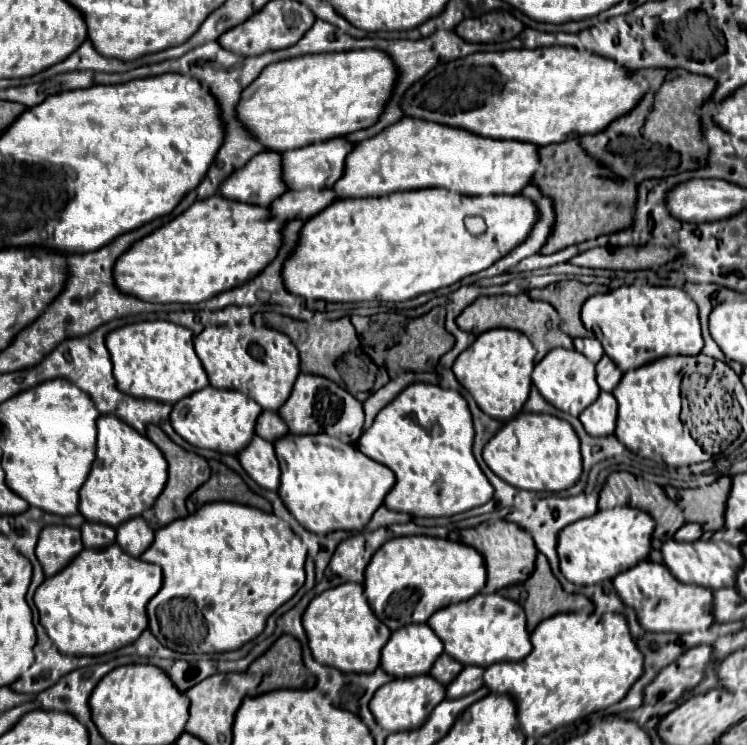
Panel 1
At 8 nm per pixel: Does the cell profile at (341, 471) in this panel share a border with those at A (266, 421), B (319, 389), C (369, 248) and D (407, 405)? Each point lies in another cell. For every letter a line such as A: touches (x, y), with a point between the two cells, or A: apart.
A: touches (280, 437)
B: touches (324, 433)
C: apart
D: touches (380, 463)

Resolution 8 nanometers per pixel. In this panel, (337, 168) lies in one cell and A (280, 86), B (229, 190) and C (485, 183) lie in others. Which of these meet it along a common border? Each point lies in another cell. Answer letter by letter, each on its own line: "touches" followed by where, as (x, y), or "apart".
A: touches (313, 143)
B: touches (283, 173)
C: touches (344, 165)

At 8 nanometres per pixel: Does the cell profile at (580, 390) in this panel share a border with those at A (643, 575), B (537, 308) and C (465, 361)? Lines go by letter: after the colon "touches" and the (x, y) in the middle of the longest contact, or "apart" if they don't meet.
A: apart
B: touches (550, 350)
C: touches (531, 374)

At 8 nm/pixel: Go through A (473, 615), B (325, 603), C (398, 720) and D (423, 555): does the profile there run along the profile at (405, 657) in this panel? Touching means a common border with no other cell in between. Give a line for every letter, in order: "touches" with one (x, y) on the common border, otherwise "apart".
A: touches (436, 635)
B: touches (383, 647)
C: touches (410, 676)
D: touches (408, 624)

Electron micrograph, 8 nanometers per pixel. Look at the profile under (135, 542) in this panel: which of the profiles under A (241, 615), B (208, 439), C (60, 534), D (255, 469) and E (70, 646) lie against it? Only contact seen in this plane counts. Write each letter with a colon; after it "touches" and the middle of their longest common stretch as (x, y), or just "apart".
A: touches (149, 545)
B: apart
C: apart
D: apart
E: touches (126, 551)

